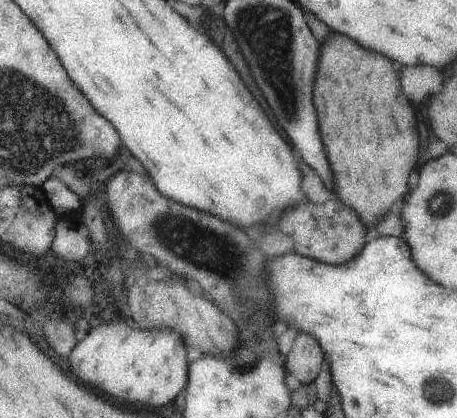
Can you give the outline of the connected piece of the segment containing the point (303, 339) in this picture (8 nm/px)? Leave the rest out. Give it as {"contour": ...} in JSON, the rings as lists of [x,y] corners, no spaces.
{"contour":[[[299,332],[285,363],[289,374],[295,376],[303,386],[313,386],[324,367],[329,366],[329,358],[317,338]]]}

